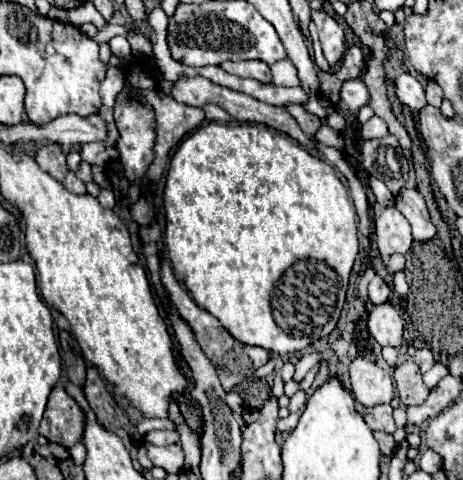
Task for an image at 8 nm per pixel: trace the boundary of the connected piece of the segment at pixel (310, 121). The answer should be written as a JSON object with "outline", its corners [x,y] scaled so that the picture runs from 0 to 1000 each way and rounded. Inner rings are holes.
{"outline":[[[633,217],[633,221],[616,221],[616,229],[650,258],[650,271],[654,271],[654,275],[667,275],[672,283],[680,283],[685,271],[702,258],[689,242],[663,233],[654,221],[637,221],[637,217]]]}

